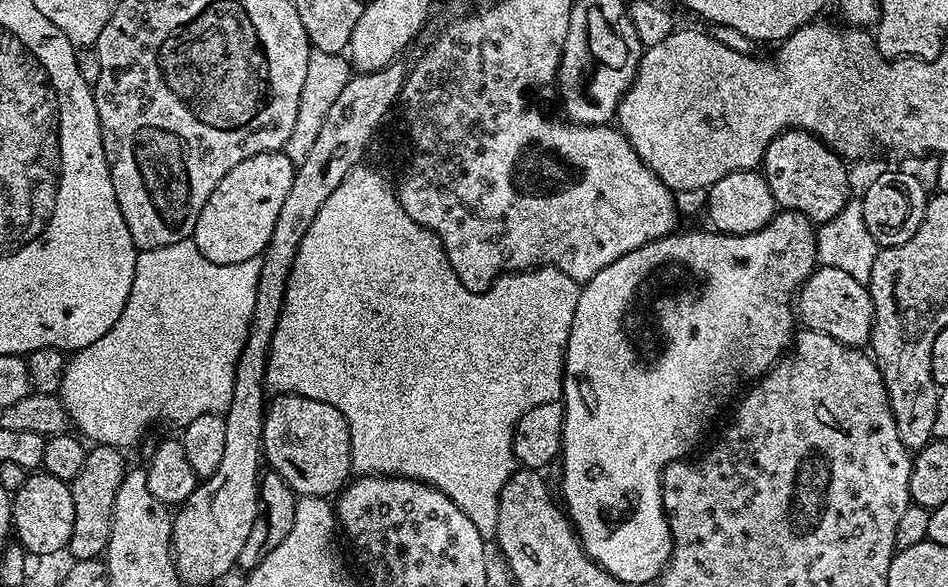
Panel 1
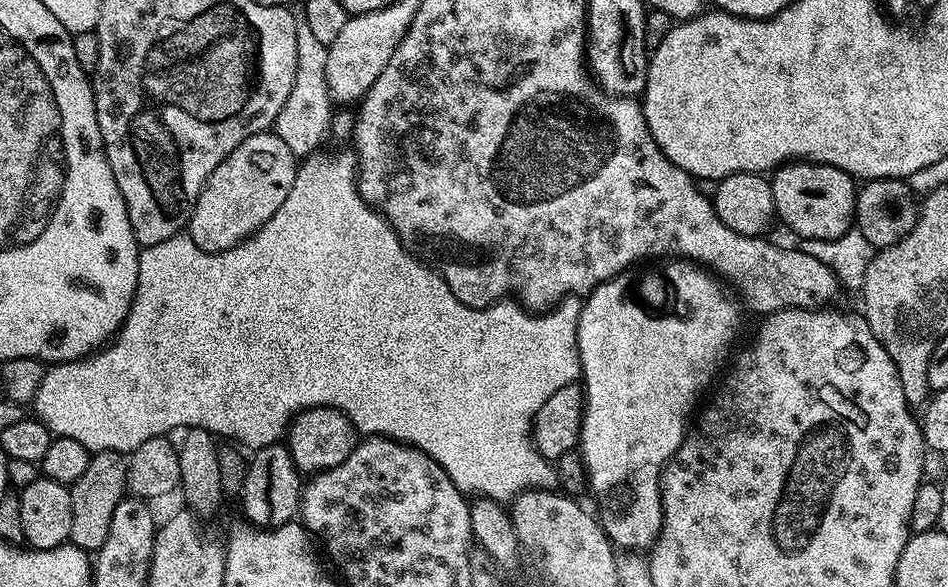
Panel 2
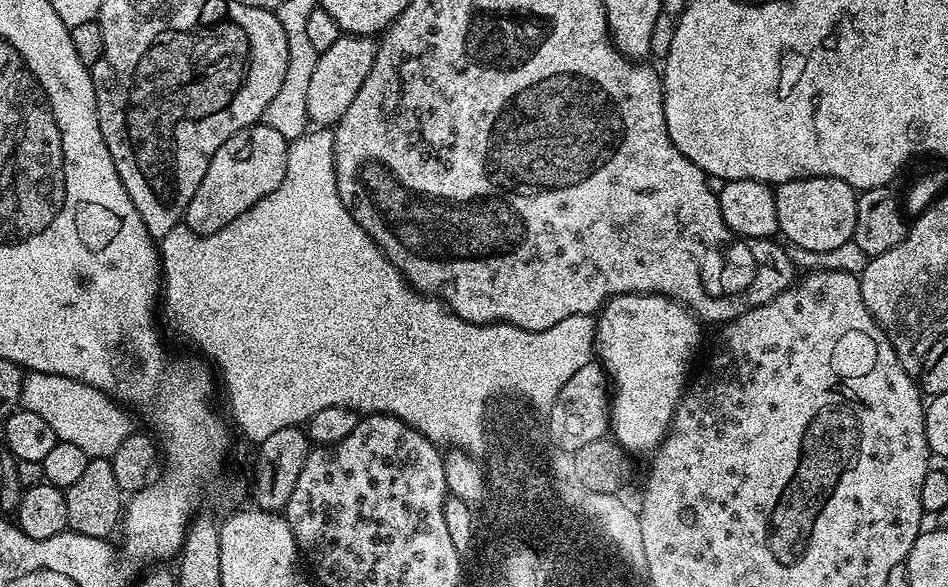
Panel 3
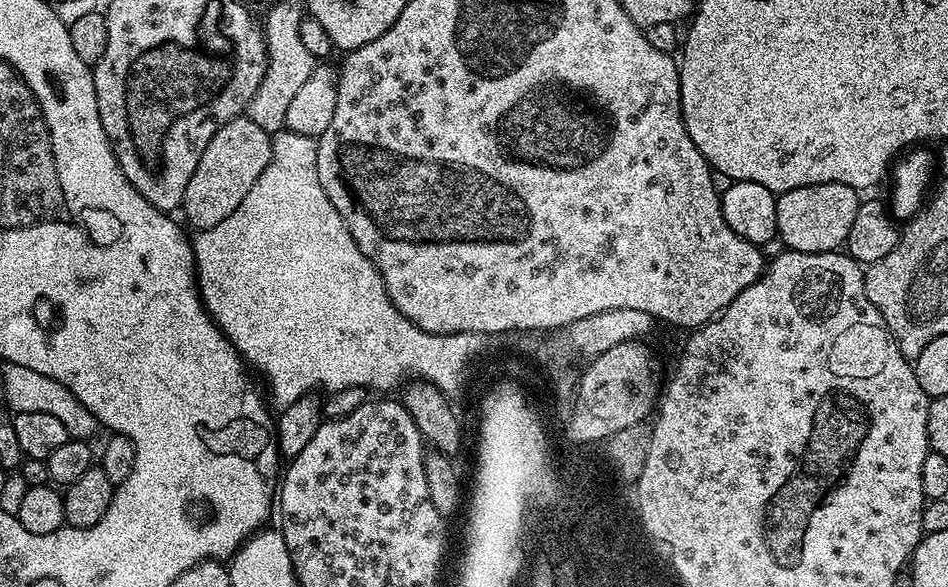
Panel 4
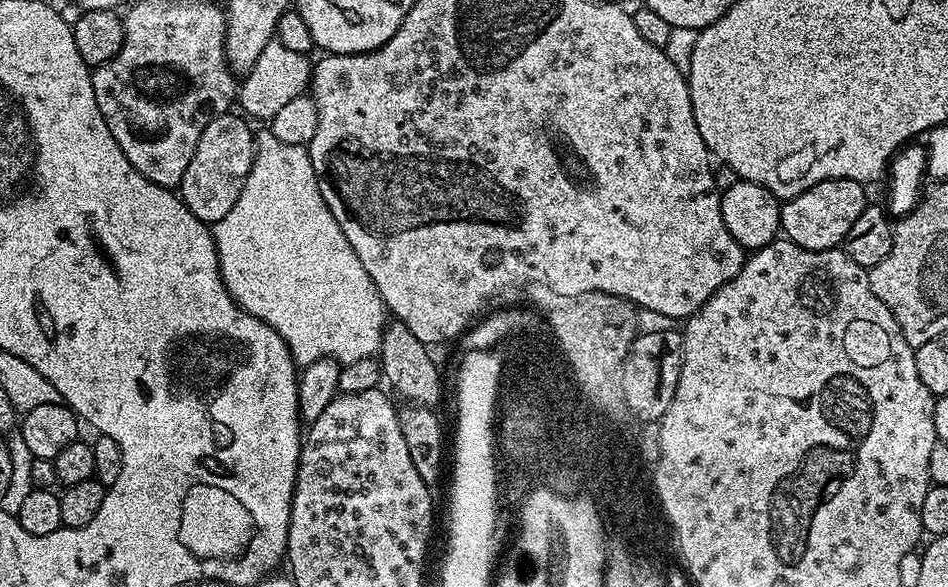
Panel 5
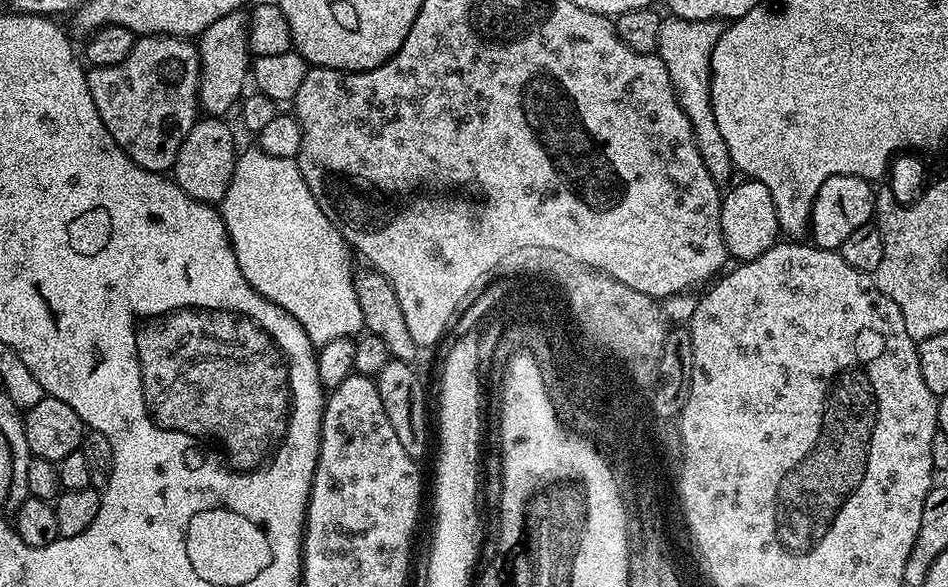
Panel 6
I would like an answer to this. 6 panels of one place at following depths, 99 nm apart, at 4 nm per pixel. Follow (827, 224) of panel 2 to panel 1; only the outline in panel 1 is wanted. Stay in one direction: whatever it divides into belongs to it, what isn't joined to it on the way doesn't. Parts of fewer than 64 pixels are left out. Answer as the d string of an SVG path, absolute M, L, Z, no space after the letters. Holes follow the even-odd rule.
M790 128L779 132L766 146L762 171L777 205L790 212L800 212L813 225L825 224L848 205L848 168L845 157L838 155L811 132Z

